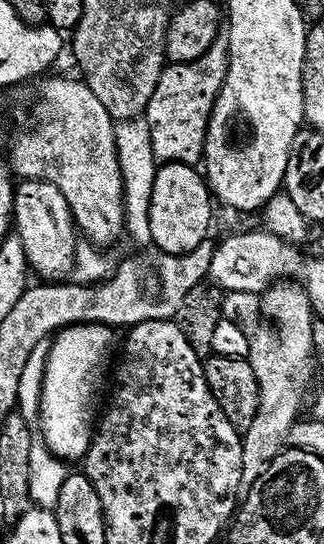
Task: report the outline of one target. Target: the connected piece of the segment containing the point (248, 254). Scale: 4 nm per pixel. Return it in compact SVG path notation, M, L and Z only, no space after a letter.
M237 233L217 245L211 259L209 277L212 284L225 293L255 293L261 295L270 286L282 279L297 279L301 273L301 252L296 245L279 239L275 235L258 233Z

